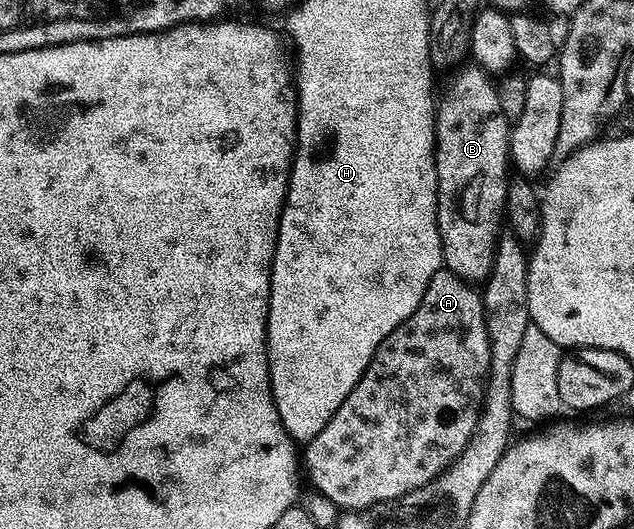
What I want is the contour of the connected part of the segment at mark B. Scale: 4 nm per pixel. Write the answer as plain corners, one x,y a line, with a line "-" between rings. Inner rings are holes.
475,65
468,66
449,85
444,100
441,98
436,108
436,216
442,237
444,267
453,271
458,278
480,285
492,271
496,244
502,235
500,227
502,231
506,185
510,174
510,120
498,105
496,83
488,80
491,79
489,72

